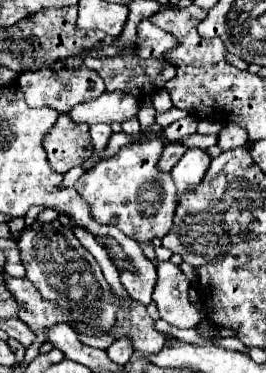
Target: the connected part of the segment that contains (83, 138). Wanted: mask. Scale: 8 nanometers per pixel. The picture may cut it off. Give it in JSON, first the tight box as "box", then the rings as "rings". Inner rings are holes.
{"box":[42,113,92,175],"rings":[[[62,113],[48,135],[44,135],[42,147],[48,153],[50,167],[64,175],[68,169],[78,167],[88,157],[88,147],[92,147],[88,125],[72,123],[68,115]]]}

